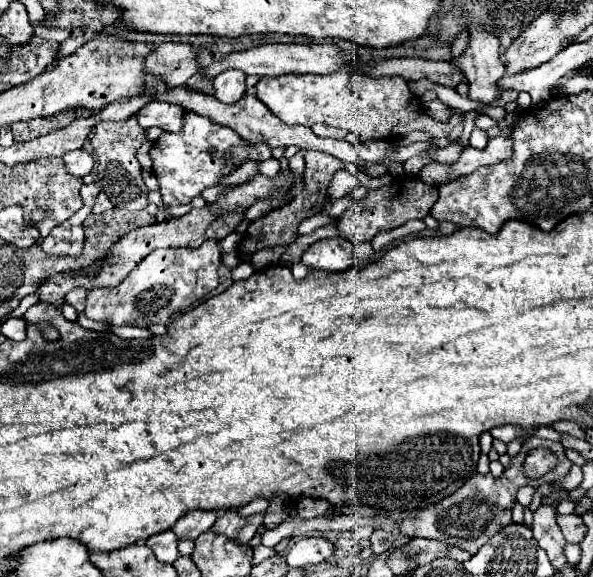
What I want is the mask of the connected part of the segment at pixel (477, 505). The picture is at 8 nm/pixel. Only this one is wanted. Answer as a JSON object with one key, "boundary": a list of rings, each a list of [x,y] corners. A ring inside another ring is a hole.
{"boundary":[[[533,436],[529,442],[523,444],[521,452],[511,460],[511,466],[505,468],[501,478],[493,478],[491,474],[479,474],[479,472],[473,474],[457,492],[453,492],[449,498],[443,498],[443,502],[433,504],[433,506],[425,506],[425,508],[405,516],[399,524],[399,532],[407,538],[441,540],[441,542],[453,544],[453,546],[457,546],[473,556],[473,554],[477,554],[477,550],[485,542],[489,542],[493,538],[493,534],[497,534],[497,530],[501,530],[501,526],[507,526],[511,522],[509,508],[515,506],[515,496],[517,496],[517,490],[521,486],[539,486],[543,482],[553,482],[555,478],[564,477],[562,476],[562,462],[565,462],[563,450],[565,448],[561,442],[549,442],[549,440],[541,440],[541,438]],[[543,446],[549,450],[561,450],[561,452],[557,452],[559,463],[554,470],[539,479],[527,478],[523,472],[523,462],[525,462],[529,450],[543,448]],[[449,528],[455,528],[455,530],[449,530]]]}

